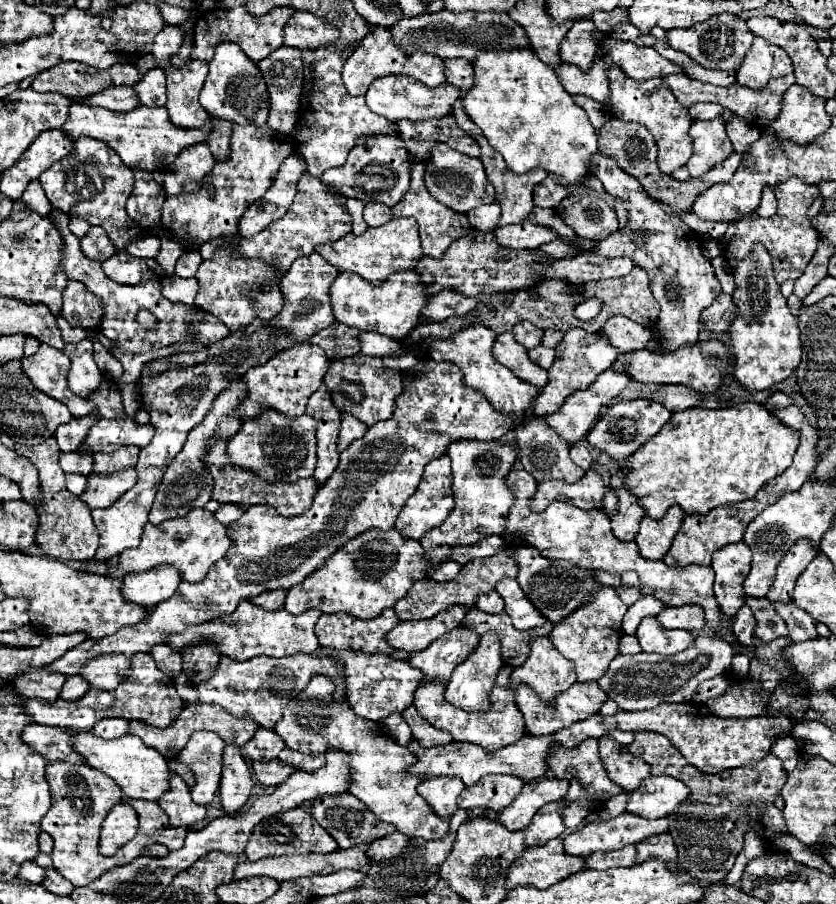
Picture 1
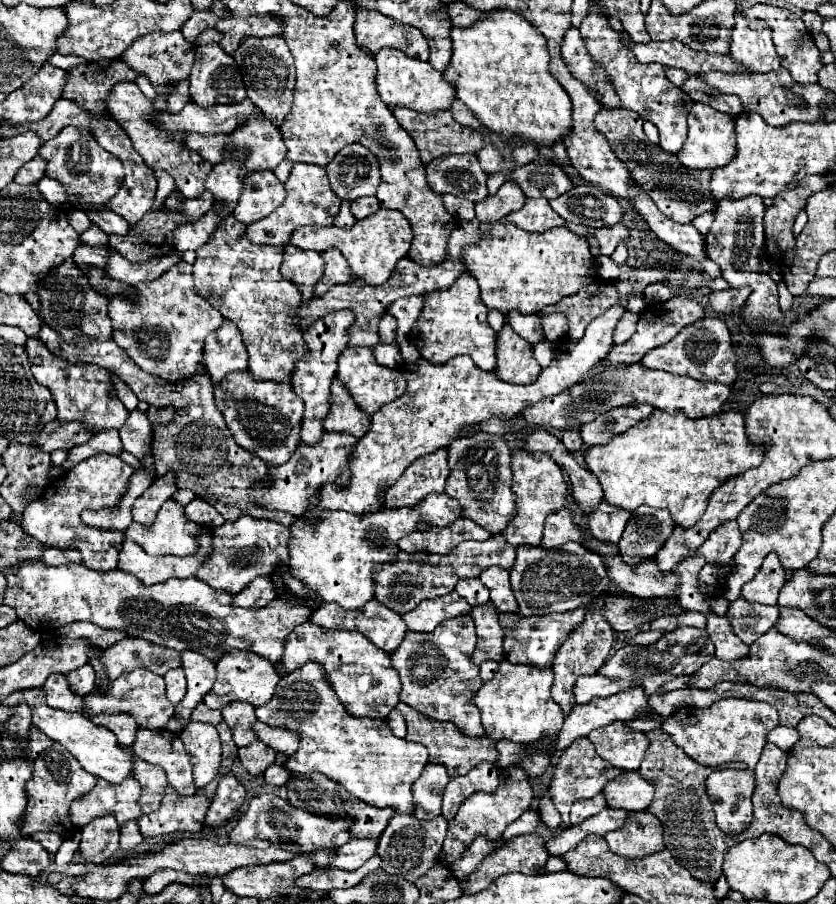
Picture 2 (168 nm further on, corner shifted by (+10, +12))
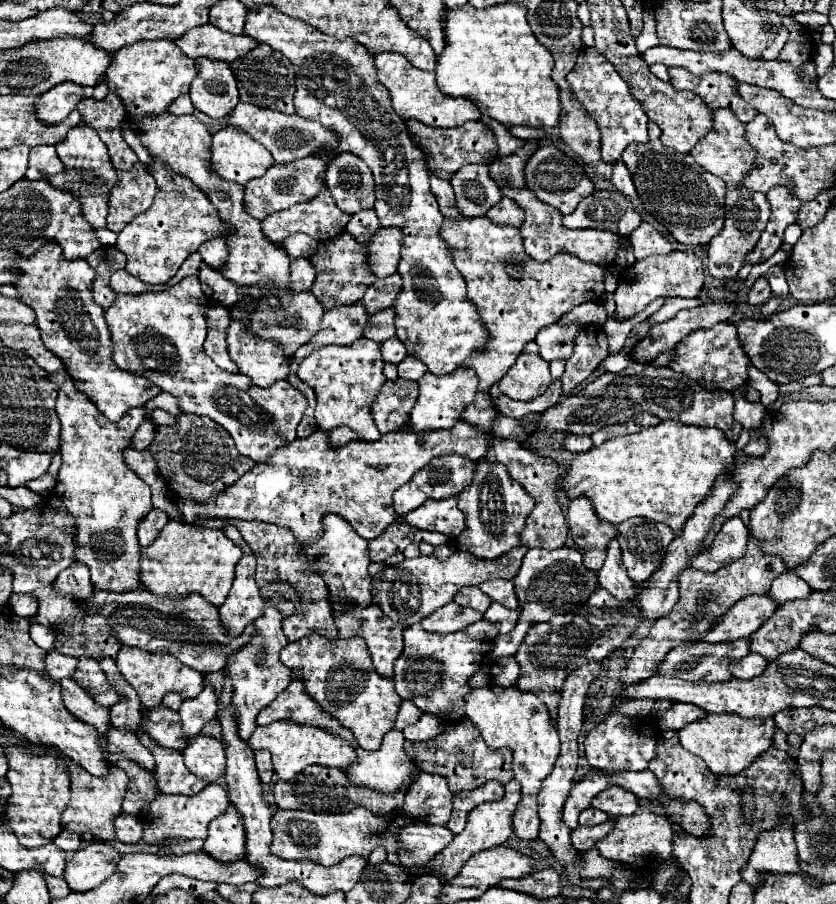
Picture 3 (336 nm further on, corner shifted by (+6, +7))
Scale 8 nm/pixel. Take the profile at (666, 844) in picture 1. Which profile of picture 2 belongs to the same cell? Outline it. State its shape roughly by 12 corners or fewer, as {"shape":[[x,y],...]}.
{"shape":[[635,812],[605,836],[623,858],[643,858],[665,848],[661,822]]}

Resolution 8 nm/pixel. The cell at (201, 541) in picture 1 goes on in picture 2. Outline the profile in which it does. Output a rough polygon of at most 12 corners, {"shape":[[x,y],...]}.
{"shape":[[163,502],[151,526],[133,522],[125,538],[147,554],[191,556],[201,524],[183,504]]}

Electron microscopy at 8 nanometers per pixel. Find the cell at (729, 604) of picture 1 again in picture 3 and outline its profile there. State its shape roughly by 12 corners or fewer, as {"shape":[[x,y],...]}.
{"shape":[[739,517],[727,519],[713,547],[693,557],[701,571],[741,559],[749,531]]}

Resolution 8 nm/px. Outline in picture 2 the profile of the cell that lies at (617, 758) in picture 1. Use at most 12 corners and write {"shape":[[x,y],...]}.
{"shape":[[623,722],[593,730],[587,738],[605,762],[639,770],[645,734]]}

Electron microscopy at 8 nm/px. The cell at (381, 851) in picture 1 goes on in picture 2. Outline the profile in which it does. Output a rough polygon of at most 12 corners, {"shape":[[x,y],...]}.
{"shape":[[351,838],[329,868],[357,870],[377,852],[375,838]]}

